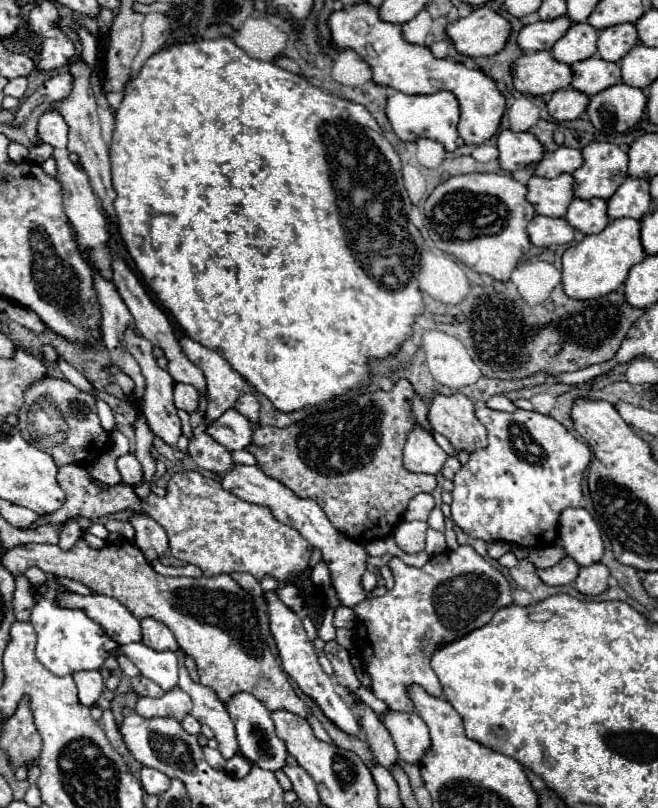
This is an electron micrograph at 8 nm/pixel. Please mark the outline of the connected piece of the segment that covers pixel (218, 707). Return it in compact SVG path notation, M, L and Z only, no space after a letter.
M177 650L177 656L179 656L179 688L185 690L193 700L191 714L201 724L207 724L215 732L215 738L219 742L219 752L225 758L233 758L239 752L239 744L237 744L237 738L235 738L235 726L233 726L225 706L217 700L213 690L209 690L207 686L195 684L189 678L189 674L183 666L185 654L181 650Z

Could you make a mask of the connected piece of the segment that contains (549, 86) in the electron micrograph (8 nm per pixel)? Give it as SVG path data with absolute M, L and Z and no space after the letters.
M549 50L525 52L519 56L513 66L513 88L529 96L545 96L555 90L571 86L571 68L563 62L557 62Z

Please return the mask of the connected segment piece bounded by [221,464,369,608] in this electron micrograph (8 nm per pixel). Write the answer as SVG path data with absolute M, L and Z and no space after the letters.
M235 464L235 470L229 470L227 474L223 474L221 476L221 486L227 492L235 494L237 498L241 498L245 502L253 502L253 504L259 504L259 506L269 506L273 516L279 522L295 528L307 542L311 542L313 548L319 548L321 554L323 554L323 562L329 568L331 584L337 592L337 598L341 600L341 606L355 608L359 602L369 598L369 592L361 584L361 578L367 572L367 552L365 552L363 544L339 534L331 526L325 512L319 508L319 504L315 500L297 498L281 482L277 482L273 478L267 478L257 466L245 466L245 464Z

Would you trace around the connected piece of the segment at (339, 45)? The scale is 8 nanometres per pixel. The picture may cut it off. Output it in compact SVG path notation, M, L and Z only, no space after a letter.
M355 4L341 12L333 12L327 18L327 24L331 30L331 44L337 50L355 50L361 60L371 66L371 80L375 84L391 86L403 94L435 94L439 90L451 92L461 108L459 136L465 144L483 144L497 132L505 112L505 98L495 88L495 82L481 70L469 70L453 60L439 60L429 48L405 42L401 36L401 26L383 22L377 8L369 4Z

